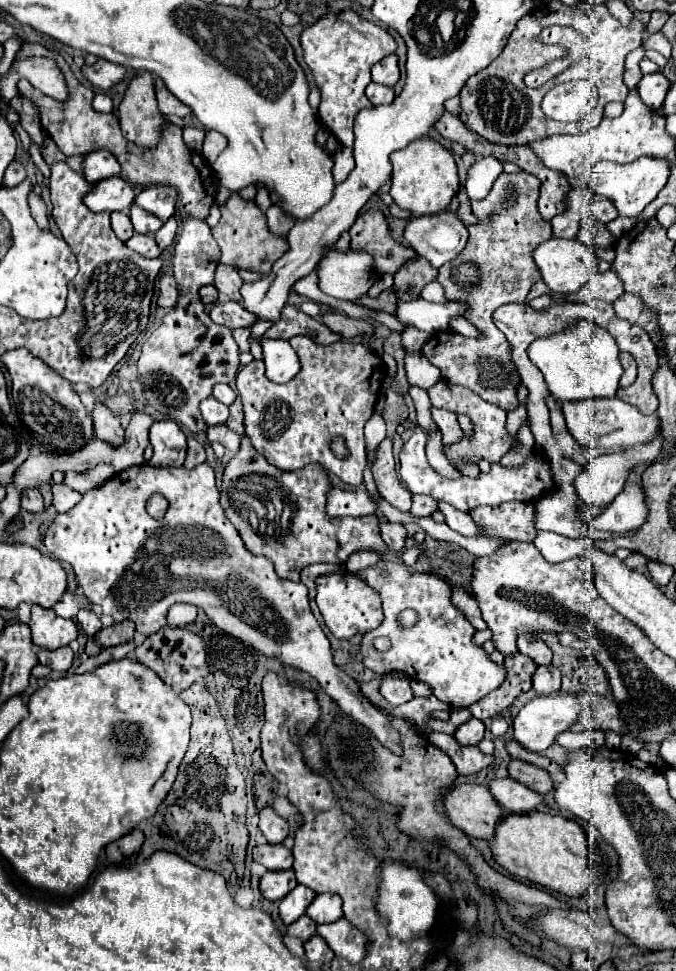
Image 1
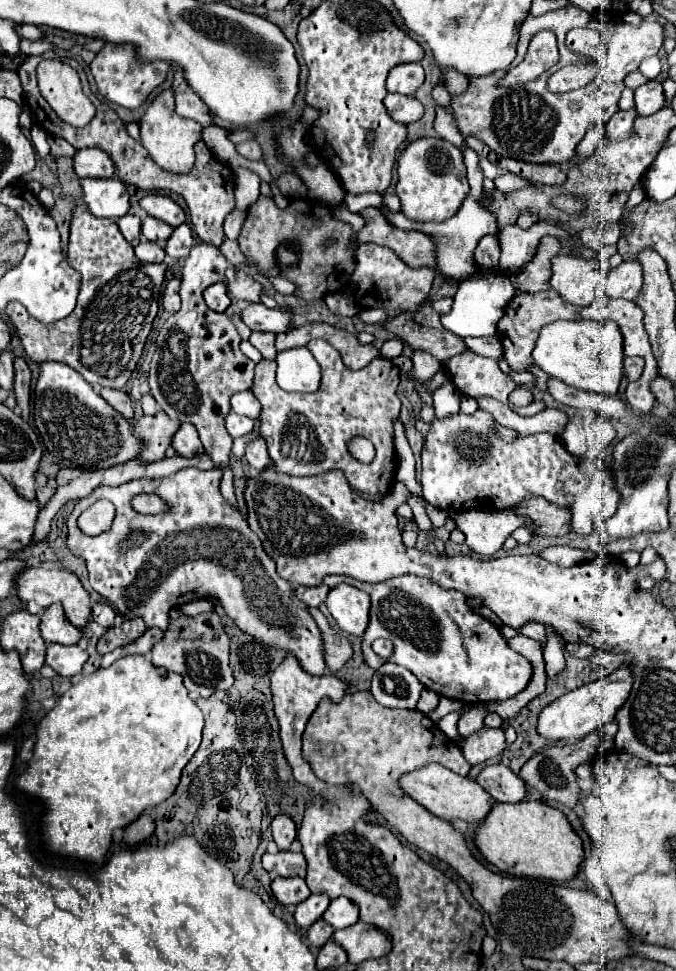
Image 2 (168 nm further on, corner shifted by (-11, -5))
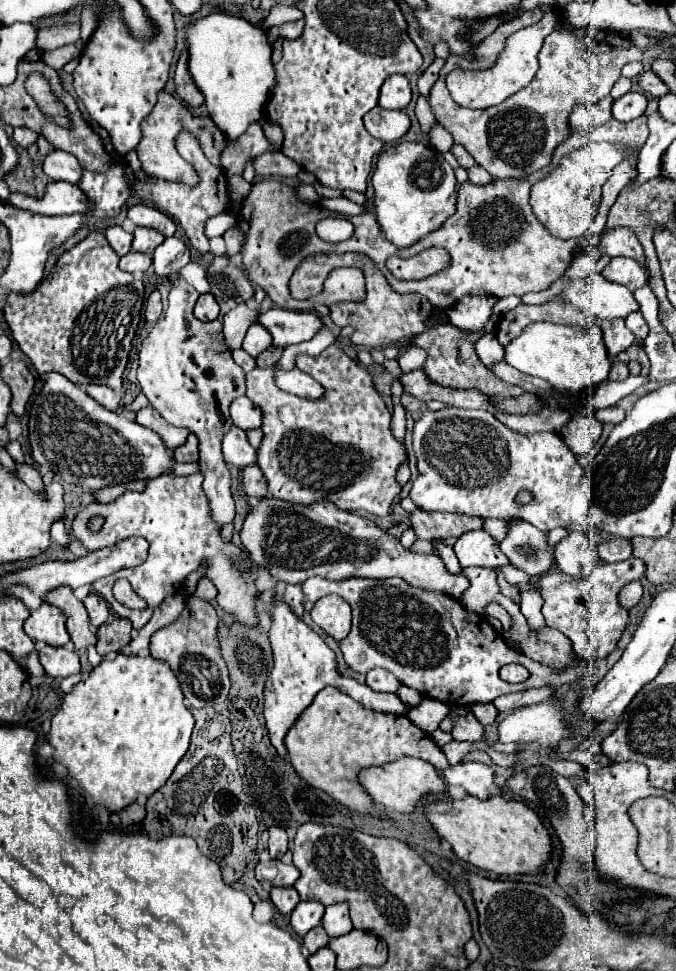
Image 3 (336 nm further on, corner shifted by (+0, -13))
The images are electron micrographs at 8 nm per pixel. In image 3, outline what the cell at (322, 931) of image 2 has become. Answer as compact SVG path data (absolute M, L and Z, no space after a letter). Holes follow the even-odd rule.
M314 927L314 929L310 929L304 937L302 937L302 943L304 943L304 947L310 951L310 953L316 953L318 949L322 949L324 945L328 945L328 935L326 935L326 931L322 929L322 927Z

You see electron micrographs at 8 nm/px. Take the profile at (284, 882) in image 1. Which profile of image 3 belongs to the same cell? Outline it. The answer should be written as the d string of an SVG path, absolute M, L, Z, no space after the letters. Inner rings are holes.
M272 887L270 889L270 899L282 915L290 915L300 901L294 887Z

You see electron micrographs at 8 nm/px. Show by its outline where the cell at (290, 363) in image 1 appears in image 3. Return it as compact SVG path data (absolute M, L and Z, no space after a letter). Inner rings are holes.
M276 367L274 381L282 391L286 391L290 395L296 395L296 397L302 397L302 399L318 399L324 391L318 381L314 381L308 373L300 371L298 367L294 367L290 371L286 371L282 367Z

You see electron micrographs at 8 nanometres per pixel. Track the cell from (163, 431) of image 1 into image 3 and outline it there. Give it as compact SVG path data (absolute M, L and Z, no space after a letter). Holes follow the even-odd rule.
M190 433L186 443L174 449L174 461L178 463L196 463L198 461L198 439Z

